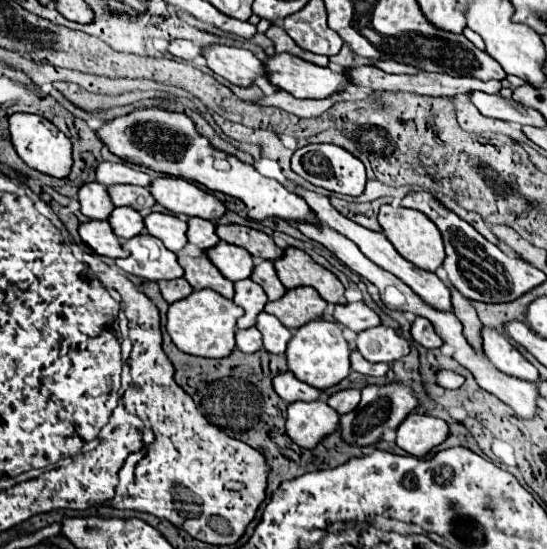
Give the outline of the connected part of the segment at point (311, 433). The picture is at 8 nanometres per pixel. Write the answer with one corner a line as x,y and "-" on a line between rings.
322,400
292,402
288,406
286,432
302,448
314,448
326,434
338,428
340,414

